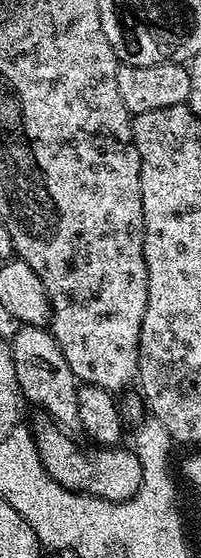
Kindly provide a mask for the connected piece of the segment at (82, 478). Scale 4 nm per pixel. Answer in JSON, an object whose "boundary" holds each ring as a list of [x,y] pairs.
{"boundary":[[[48,418],[41,419],[39,425],[34,425],[33,435],[35,446],[39,449],[39,461],[45,466],[45,470],[56,480],[61,487],[70,492],[84,492],[87,496],[96,496],[102,500],[111,500],[114,504],[122,500],[133,498],[141,486],[141,462],[135,457],[134,451],[123,449],[123,446],[103,446],[98,450],[90,447],[82,448],[78,439],[72,438]]]}

